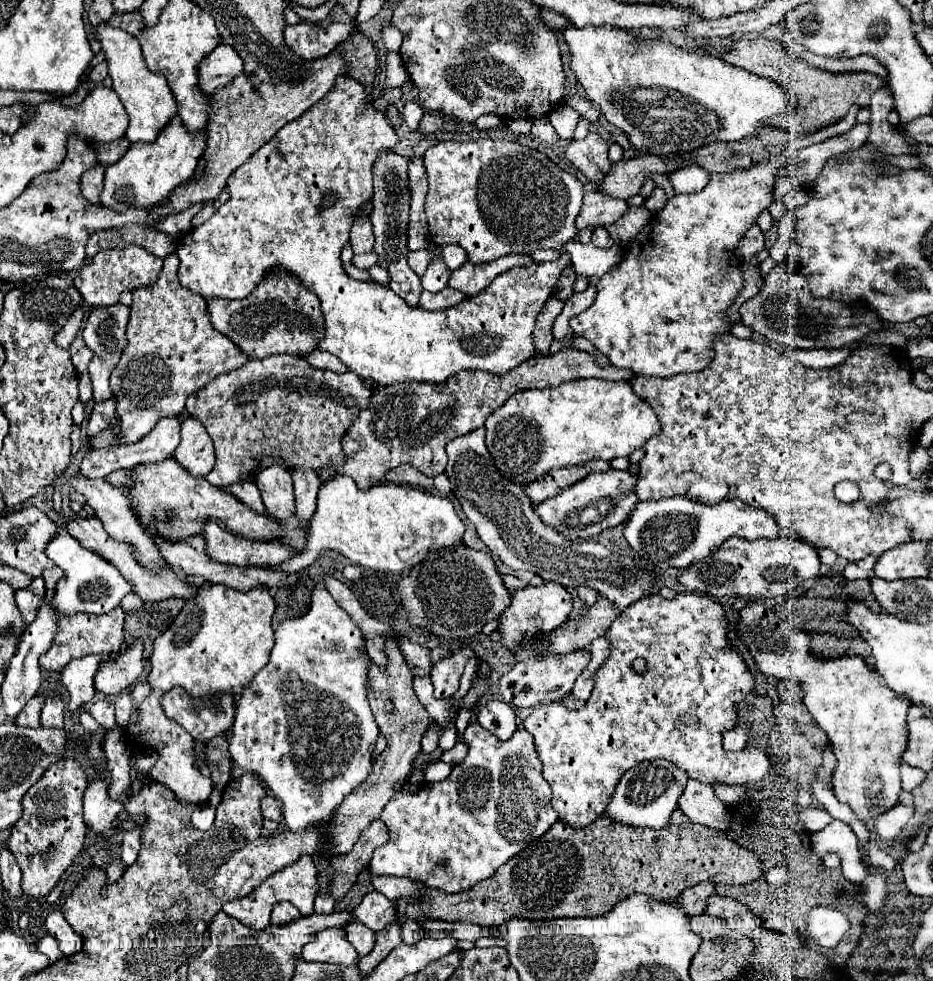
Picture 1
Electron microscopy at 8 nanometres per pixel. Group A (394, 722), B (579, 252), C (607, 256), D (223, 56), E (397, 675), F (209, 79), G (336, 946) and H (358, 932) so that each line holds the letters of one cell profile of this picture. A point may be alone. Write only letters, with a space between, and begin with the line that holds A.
A E
B C
D F
G
H

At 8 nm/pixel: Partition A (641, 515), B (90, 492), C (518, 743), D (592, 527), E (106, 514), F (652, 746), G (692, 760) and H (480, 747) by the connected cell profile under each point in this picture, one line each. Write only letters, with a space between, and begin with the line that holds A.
A
B E
C H
D
F G

